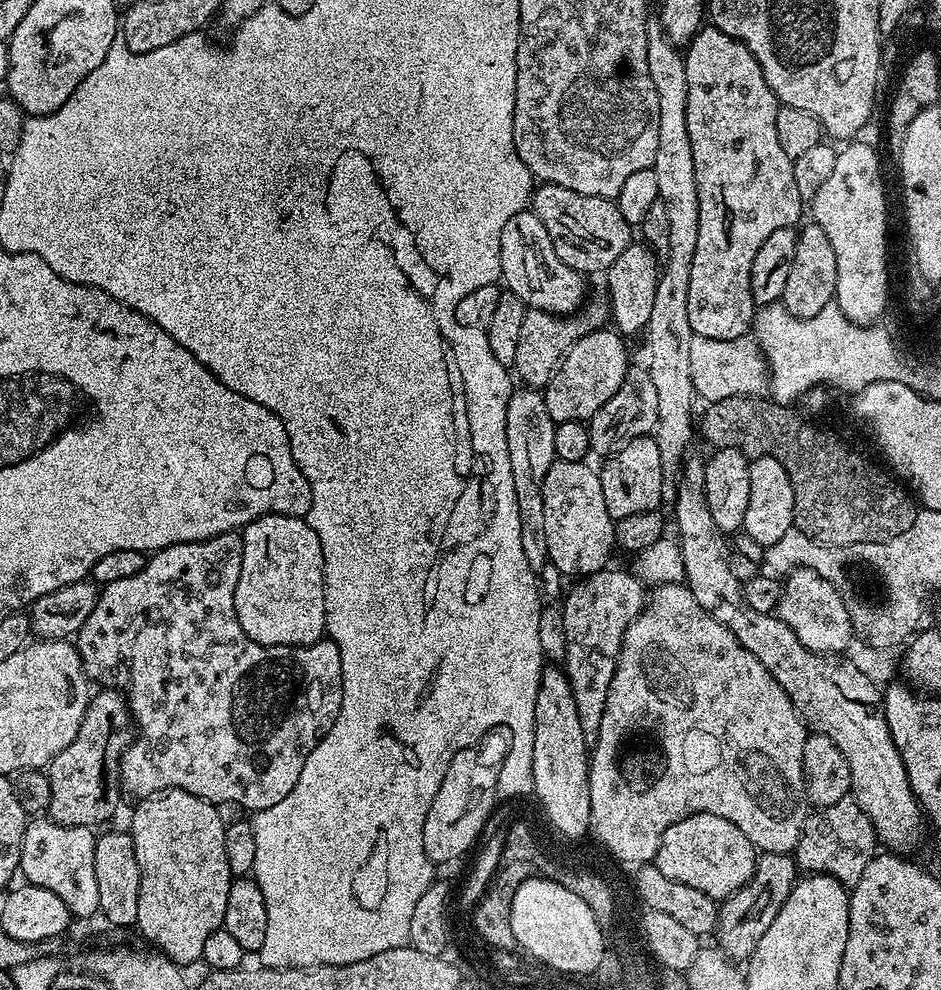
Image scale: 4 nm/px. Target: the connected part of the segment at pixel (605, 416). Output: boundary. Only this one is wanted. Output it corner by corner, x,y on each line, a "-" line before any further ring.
629,367
622,386
618,386
618,390
614,390
614,398
610,398
610,402
606,402
606,406
602,406
602,410
598,410
598,414
594,414
591,420
587,421
592,452
595,455
600,455
600,458
613,456
618,450
622,450
622,446
626,446
629,442
634,442
634,438
642,438
655,433
657,422
658,390
654,387
654,378
650,378
647,367

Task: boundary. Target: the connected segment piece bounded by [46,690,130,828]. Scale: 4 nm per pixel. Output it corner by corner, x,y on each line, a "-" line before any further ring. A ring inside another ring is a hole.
100,690
91,701
87,701
84,717
75,738
59,752
48,764
46,775
50,786
50,798
46,807
46,816
64,828
92,828
112,816
112,800
104,789
104,763
108,760
108,747
112,744
112,731
115,728
129,727
130,716
122,703
121,697
112,690

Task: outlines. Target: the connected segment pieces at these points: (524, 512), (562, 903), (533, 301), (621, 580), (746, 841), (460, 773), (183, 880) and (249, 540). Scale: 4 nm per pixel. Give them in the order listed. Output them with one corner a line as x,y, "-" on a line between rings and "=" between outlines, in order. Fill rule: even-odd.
521,389
513,391
510,402
507,404
507,446
514,477
515,496
518,498
519,521
522,525
522,552
532,572
540,574
550,562
549,546
546,543
545,503
542,502
541,486
556,459
554,450
556,424
550,418
543,393
537,389
=
544,874
542,876
532,876
521,880
513,894
512,905
509,907
512,916
512,924
516,924
516,936
520,936
520,940
524,940
524,944
528,948
532,948
532,952
536,952
536,956
541,956
543,960
548,960
548,964
556,964
556,968
592,968
592,964
596,964
596,960
600,960
600,934
604,930
599,921
596,920
594,913
591,912
590,906
582,900
580,893
574,890
568,890
559,879
547,880
=
531,209
520,211
502,228
499,258
503,285
521,298
525,307
556,315
571,315
585,303
583,275
562,262
546,226
=
615,566
577,579
573,584
576,585
569,590
568,597
566,592
562,600
566,626
562,667
574,690
574,706
580,711
582,734
592,742
602,726
602,710
606,710
606,694
610,690
610,678
614,678
622,638
630,622
634,622
645,606
646,584
631,571
624,569
623,572
=
699,812
690,818
682,818
682,822
674,822
674,826
662,834
654,863
666,878
694,886
694,890
702,890
702,894
720,902
733,896
747,880
752,879
757,855
750,838
746,838
734,822
718,818
718,814
=
493,730
486,732
478,743
470,748
456,753
456,757
450,762
446,774
442,778
442,786
438,786
438,794
434,794
434,802
430,806
430,814
426,814
426,826
422,834
424,849
431,858
433,865
440,866
447,860
456,860
464,856
468,851
477,847
481,839
481,827
486,826
492,811
498,804
496,787
498,786
498,774
502,770
502,762
512,745
512,734
507,730
=
171,788
169,792
161,792
159,796
150,796
146,800
141,800
139,803
135,805
137,808
132,812
132,828
130,827
130,835
132,837
132,849
134,850
134,854
136,855
136,862
138,864
138,870
140,871
140,893
138,894
138,918
136,919
135,927
137,929
140,928
140,932
145,936
146,939
149,940
150,943
153,944
156,948
161,948
162,951
165,952
163,954
169,961
172,962
173,965
176,966
184,966
180,964
192,964
197,963
200,960
200,955
202,954
202,946
206,946
206,938
210,938
210,934
214,934
215,932
221,931
224,927
224,915
226,914
226,894
230,894
230,886
233,882
232,871
230,870
228,863
226,862
226,846
224,845
224,830
226,827
226,820
223,820
220,817
221,809
217,807
217,805
212,804
208,800
203,800
202,798
198,798
194,794
186,794
182,790
178,790
177,788
=
269,514
242,529
242,570
234,606
242,630
268,648
303,648
325,635
324,555
307,519

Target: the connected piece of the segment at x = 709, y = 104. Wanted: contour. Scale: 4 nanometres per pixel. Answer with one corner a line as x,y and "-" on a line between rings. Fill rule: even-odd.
704,26
686,46
683,58
688,83
686,130
690,130
690,151
694,153
694,178
698,186
698,247
694,250
694,262
690,266
690,294
686,298
686,306
690,309
690,326
693,333
703,338
738,340
749,335
758,311
758,305
754,302
750,290
750,266
754,264
754,254
758,254
758,246
762,246
762,242
766,242
766,238
774,234
774,230
790,228
801,223
802,201
798,194
798,186
794,182
792,160
786,154
786,150
782,150
782,142
778,142
778,130
776,129
778,101
776,95
770,90
770,86
766,86
762,66
758,66
754,54
750,54
750,50
741,40
730,38
730,34
722,34
722,30
717,28

